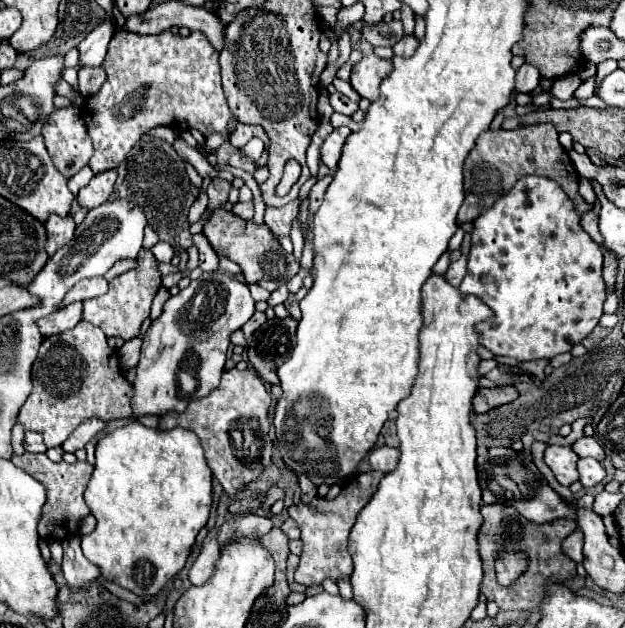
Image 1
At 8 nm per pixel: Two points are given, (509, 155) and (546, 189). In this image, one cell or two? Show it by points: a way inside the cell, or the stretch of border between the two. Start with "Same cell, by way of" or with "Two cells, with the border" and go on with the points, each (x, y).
Two cells, with the border (499, 200), (507, 195), (517, 184), (517, 181), (520, 181), (523, 177), (546, 177), (556, 181), (561, 186), (561, 189), (573, 202), (577, 215)

